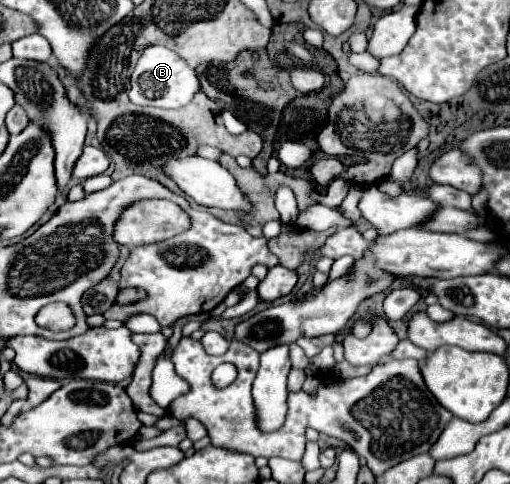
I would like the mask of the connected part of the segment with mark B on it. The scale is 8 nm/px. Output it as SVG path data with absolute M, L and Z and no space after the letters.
M148 46L142 50L138 64L130 78L130 100L140 106L158 106L158 108L182 108L194 94L200 92L196 70L190 68L180 56L164 46Z

